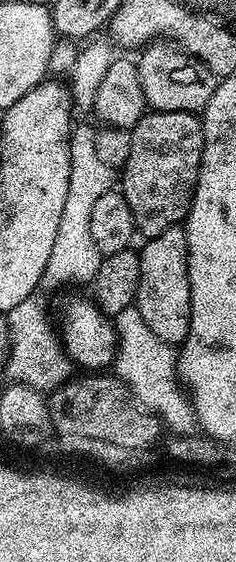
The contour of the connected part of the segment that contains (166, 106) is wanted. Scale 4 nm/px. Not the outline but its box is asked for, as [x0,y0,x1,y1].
[136,40,218,114]

